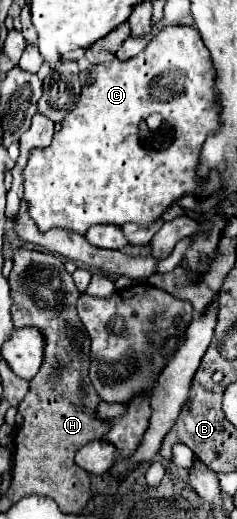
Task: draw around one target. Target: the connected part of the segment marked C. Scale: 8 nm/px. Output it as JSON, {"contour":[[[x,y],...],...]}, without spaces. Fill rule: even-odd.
{"contour":[[[166,26],[134,58],[126,62],[114,58],[106,64],[90,66],[90,72],[96,82],[84,86],[78,106],[64,118],[62,130],[54,134],[52,144],[42,150],[32,150],[24,168],[28,212],[42,232],[50,228],[68,228],[86,234],[94,224],[122,226],[126,222],[150,226],[184,194],[196,194],[202,188],[206,188],[208,194],[218,190],[220,180],[216,174],[210,176],[206,186],[198,186],[194,174],[208,132],[214,132],[220,126],[220,108],[214,102],[214,68],[194,26]],[[154,112],[158,112],[164,122],[148,136],[140,136],[140,124]]]}

